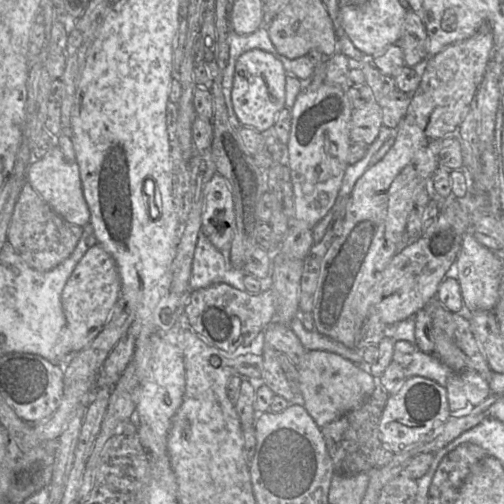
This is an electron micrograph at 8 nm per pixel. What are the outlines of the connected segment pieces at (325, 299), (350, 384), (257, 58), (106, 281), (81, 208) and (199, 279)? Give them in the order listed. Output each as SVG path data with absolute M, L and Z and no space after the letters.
M484 22L473 36L449 45L433 57L428 57L420 67L420 86L411 95L407 113L397 127L394 145L383 159L369 166L355 183L348 198L340 229L337 230L321 261L311 311L315 330L320 334L348 348L357 348L360 330L369 315L370 294L373 287L395 254L410 242L406 235L406 226L413 203L422 189L430 187L432 176L439 168L438 155L441 142L460 126L470 111L471 102L481 84L487 65L493 58L493 53L493 30L489 22Z
M321 350L306 351L297 370L300 396L293 403L302 404L319 428L359 407L378 384L378 379L353 362Z
M252 49L244 52L236 62L231 97L234 112L243 127L258 132L272 128L285 107L286 71L282 62L265 50Z
M97 242L84 254L67 280L61 295L69 331L69 354L87 347L100 333L121 294L121 280L114 258Z
M58 145L42 159L31 160L26 180L52 210L67 222L82 228L90 222L90 211L83 195L78 164L76 161L68 162Z
M200 230L192 261L190 291L223 282L225 271L224 255Z

